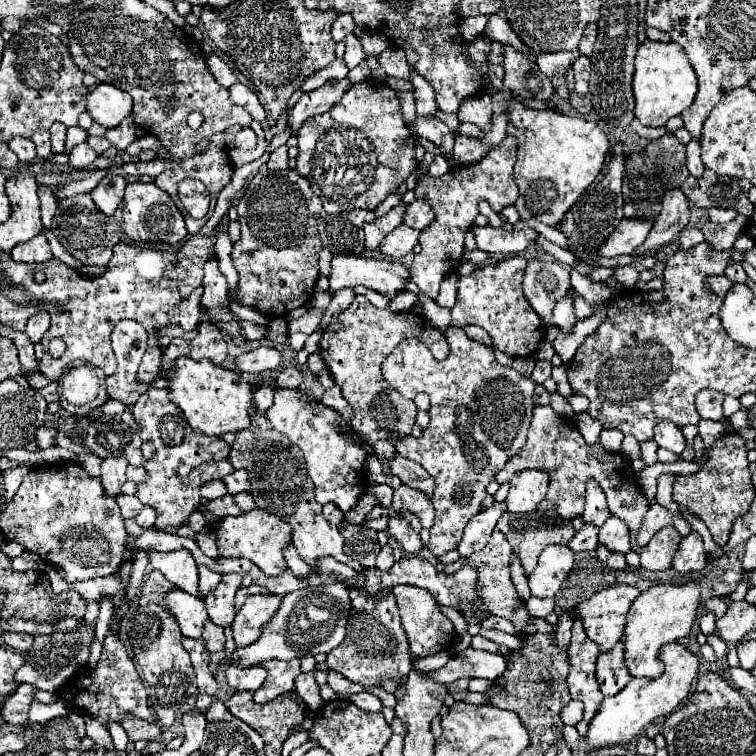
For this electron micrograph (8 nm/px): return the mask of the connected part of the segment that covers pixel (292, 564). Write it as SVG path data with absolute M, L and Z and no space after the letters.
M289 545L283 555L285 555L285 561L287 561L287 567L293 571L293 575L295 575L297 579L307 579L307 577L309 577L311 567L295 553L295 547L293 547L293 545Z

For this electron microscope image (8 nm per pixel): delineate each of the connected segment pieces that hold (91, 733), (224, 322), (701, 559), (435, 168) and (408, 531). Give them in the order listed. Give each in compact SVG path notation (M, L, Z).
M87 713L83 715L83 719L85 719L87 737L91 737L97 745L103 745L103 747L107 747L107 749L113 749L113 741L111 741L111 735L109 735L109 731L107 731L107 725L99 723L97 717L87 715Z
M215 255L211 259L207 259L207 263L205 263L203 289L205 289L205 293L201 297L201 303L207 307L213 321L217 321L221 325L221 331L225 331L237 345L245 345L245 339L237 325L237 317L233 317L227 311L227 305L229 305L227 281L225 281L225 275L219 271L219 261Z
M691 531L679 543L679 549L673 557L673 569L685 575L691 571L701 571L705 563L707 563L707 555L703 553L703 541L699 533Z
M435 157L435 161L433 161L431 167L429 167L429 175L431 175L431 177L441 177L441 175L445 175L447 171L449 171L449 165L447 165L445 157Z
M399 515L389 517L387 533L389 533L409 555L419 553L419 549L423 547L421 539L419 539L419 533L415 533L413 527L411 527L403 517L399 517Z

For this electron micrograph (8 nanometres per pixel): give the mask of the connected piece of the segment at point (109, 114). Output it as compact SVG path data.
M99 83L87 95L87 111L99 125L107 129L121 125L123 119L131 115L131 107L133 107L131 97L115 85Z

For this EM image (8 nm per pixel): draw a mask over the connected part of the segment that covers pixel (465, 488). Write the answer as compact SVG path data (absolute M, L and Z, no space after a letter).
M451 325L445 337L451 349L445 361L437 361L423 343L407 339L401 341L383 363L383 377L404 397L413 400L414 394L421 391L431 397L429 427L419 439L407 435L399 441L397 453L423 465L435 479L435 523L429 545L435 557L459 545L463 527L481 511L489 481L495 479L497 471L503 469L509 457L525 443L535 389L533 379L499 365L491 349L469 339L463 329Z

